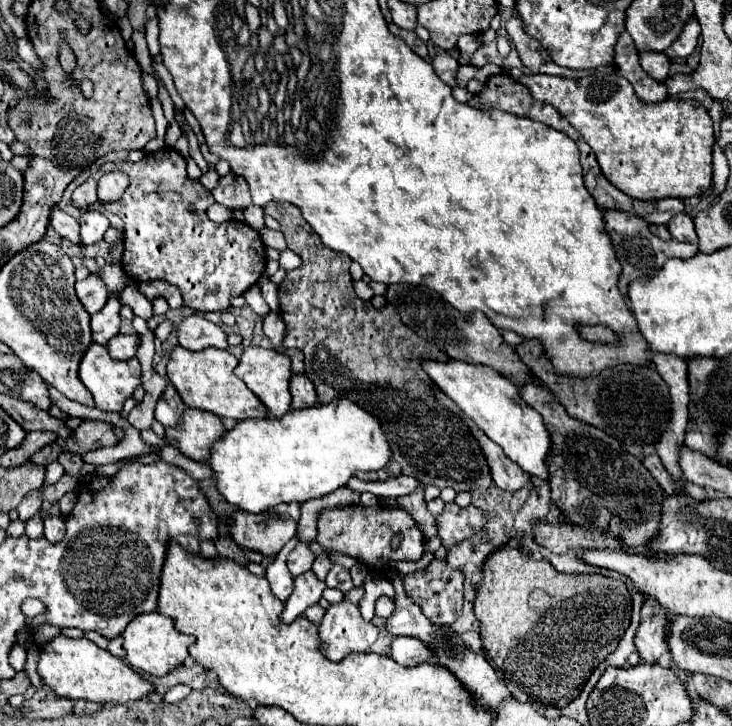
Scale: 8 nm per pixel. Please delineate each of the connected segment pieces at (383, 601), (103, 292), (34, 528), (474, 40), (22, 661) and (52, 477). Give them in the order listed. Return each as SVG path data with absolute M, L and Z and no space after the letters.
M382 595L378 601L376 601L376 615L378 617L390 617L390 613L394 611L394 601L388 599L386 595Z
M90 273L86 279L76 281L76 293L78 293L82 305L88 309L90 315L100 311L104 307L106 297L108 297L108 289L96 273Z
M36 515L26 523L26 535L30 539L40 539L44 535L44 527L42 527L42 519Z
M462 35L458 39L458 49L462 51L460 55L460 63L468 63L470 61L470 55L482 45L482 37L480 35Z
M16 645L10 653L10 665L16 669L16 671L22 671L24 665L26 665L26 649L22 649L20 645Z
M58 461L46 465L46 481L44 481L44 485L52 485L52 483L56 483L62 475L64 475L64 467L62 467Z

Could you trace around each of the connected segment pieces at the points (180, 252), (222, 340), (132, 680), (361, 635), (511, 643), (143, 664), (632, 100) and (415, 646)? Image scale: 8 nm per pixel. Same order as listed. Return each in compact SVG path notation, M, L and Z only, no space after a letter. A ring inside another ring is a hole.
M162 147L154 153L146 153L146 157L138 163L122 161L122 163L102 165L96 173L92 173L88 177L86 183L82 183L74 191L74 195L72 195L74 205L78 209L86 211L88 205L98 203L98 195L96 195L98 181L104 173L114 171L114 169L124 171L130 177L130 185L126 187L124 195L118 201L104 203L104 207L106 207L106 211L116 213L124 221L124 237L126 239L124 239L124 255L122 255L120 265L132 281L142 283L142 281L160 279L170 285L176 285L184 297L184 305L188 305L194 311L228 311L230 299L248 291L264 275L266 251L264 251L264 243L262 243L258 231L246 223L240 223L240 221L234 221L234 223L210 221L206 211L214 203L212 193L198 179L188 177L184 157L172 147ZM190 205L196 207L196 213L188 211Z
M200 315L184 317L176 329L176 335L178 343L190 351L202 351L206 347L218 347L218 349L228 347L226 333L218 325Z
M58 635L54 641L44 645L38 661L38 673L52 691L72 701L84 699L96 703L126 703L138 701L154 691L154 687L146 679L142 679L130 665L110 655L106 649L96 647L84 637L68 639Z
M342 601L338 605L330 605L330 609L326 611L326 615L318 627L318 637L322 641L322 645L320 645L322 655L328 657L330 661L342 661L350 653L366 653L378 637L378 627L374 623L362 619L358 605L354 605L350 601Z
M516 547L496 549L482 565L482 581L476 587L474 613L480 621L482 649L500 671L506 673L506 683L524 693L530 701L542 707L562 709L574 701L594 669L618 647L626 627L630 625L632 597L626 585L618 579L592 575L564 575L548 561L532 559Z
M158 611L152 613L140 613L140 617L136 617L132 623L128 623L128 627L122 633L124 639L124 649L126 649L126 659L132 667L162 677L164 673L170 673L172 669L176 669L176 665L180 665L186 657L188 657L188 647L194 643L192 635L184 635L180 631L174 629L172 621L164 615L160 615Z
M592 73L578 81L552 77L552 75L524 75L518 81L528 85L536 101L554 105L570 121L570 125L582 133L584 141L596 153L604 177L612 185L616 185L620 191L628 193L630 197L640 199L640 201L644 199L654 201L654 199L664 199L664 197L688 199L694 195L702 195L712 185L714 129L712 129L712 119L704 105L698 105L694 101L680 101L680 99L666 99L662 103L646 103L636 97L630 81L620 75Z
M394 637L390 643L390 657L398 665L418 665L418 663L434 663L432 653L420 645L414 637Z

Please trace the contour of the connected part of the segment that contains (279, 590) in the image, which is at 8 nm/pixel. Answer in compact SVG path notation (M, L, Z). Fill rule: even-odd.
M297 536L293 537L274 557L274 561L266 567L266 579L272 587L272 593L280 599L286 601L292 593L292 575L288 573L287 556L299 542Z

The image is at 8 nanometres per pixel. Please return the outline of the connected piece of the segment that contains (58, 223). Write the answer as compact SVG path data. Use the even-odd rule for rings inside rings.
M56 207L56 209L52 211L50 223L52 223L52 227L54 227L64 239L68 239L68 241L80 245L80 241L82 241L82 239L80 239L80 225L78 225L78 221L72 219L68 213L64 213L62 209Z

